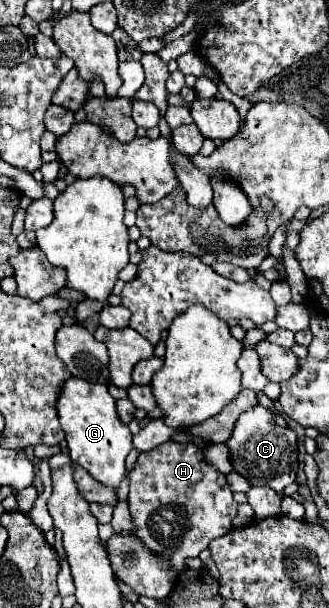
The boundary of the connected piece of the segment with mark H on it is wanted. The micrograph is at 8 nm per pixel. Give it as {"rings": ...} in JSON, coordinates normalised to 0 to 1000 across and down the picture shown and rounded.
{"rings":[[[517,724],[511,730],[486,730],[450,743],[432,743],[389,780],[395,786],[395,813],[389,832],[401,845],[401,878],[432,888],[474,914],[498,918],[511,931],[541,944],[565,938],[565,924],[596,918],[614,905],[632,901],[632,891],[681,882],[705,872],[705,855],[723,845],[723,826],[705,819],[705,806],[693,803],[693,789],[675,776],[657,776],[644,763],[620,757],[620,743],[596,730],[541,730]]]}

